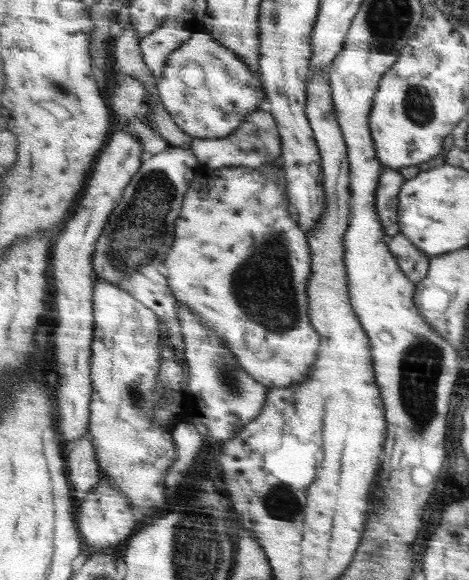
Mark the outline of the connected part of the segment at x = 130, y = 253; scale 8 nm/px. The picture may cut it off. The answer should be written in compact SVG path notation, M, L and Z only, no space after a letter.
M171 146L163 153L146 157L142 171L134 176L122 204L111 215L111 224L107 224L107 232L98 242L94 256L97 280L100 278L122 285L137 300L158 313L160 320L166 322L166 328L170 328L170 344L174 344L178 356L183 359L186 358L187 343L178 311L179 300L170 287L164 267L178 238L176 228L187 191L202 166L192 149L179 146Z

